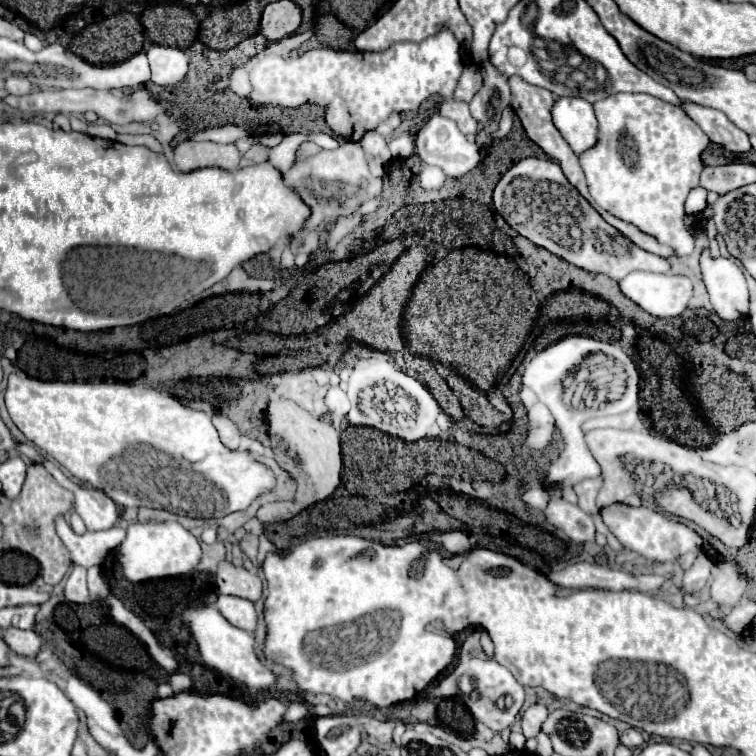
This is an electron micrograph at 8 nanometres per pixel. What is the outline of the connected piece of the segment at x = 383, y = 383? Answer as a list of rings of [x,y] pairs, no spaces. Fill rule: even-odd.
[[[370,361],[362,367],[366,369],[362,371],[360,367],[356,367],[348,381],[348,397],[352,401],[348,419],[352,425],[374,427],[402,441],[424,439],[428,431],[436,431],[432,435],[439,437],[442,430],[447,429],[447,418],[438,418],[442,409],[438,407],[436,399],[424,383],[418,383],[414,377],[408,377],[390,361]]]

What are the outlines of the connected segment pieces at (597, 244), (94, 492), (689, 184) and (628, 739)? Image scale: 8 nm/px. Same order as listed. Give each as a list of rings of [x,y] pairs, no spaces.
[[[536,157],[518,161],[498,181],[494,189],[494,205],[504,221],[522,237],[590,273],[604,273],[620,281],[636,269],[656,273],[668,273],[670,269],[670,263],[664,257],[636,247],[618,229],[608,225],[600,213],[578,193],[578,189],[568,183],[560,165],[554,161]]]
[[[70,483],[68,489],[74,493],[76,513],[82,517],[88,531],[102,531],[116,525],[118,509],[116,503],[98,489],[86,489],[76,483]]]
[[[616,93],[600,99],[594,103],[594,113],[598,119],[598,141],[594,147],[578,155],[590,195],[614,217],[624,219],[640,231],[656,237],[660,243],[674,247],[676,255],[690,255],[694,249],[694,237],[684,227],[684,201],[688,191],[698,187],[698,177],[704,167],[700,155],[710,143],[706,133],[686,115],[684,109],[646,93]]]
[[[628,729],[628,731],[624,731],[620,735],[620,743],[624,743],[630,749],[636,749],[636,747],[642,747],[644,745],[644,737],[636,729]]]

